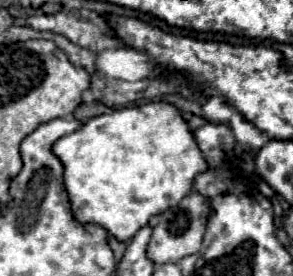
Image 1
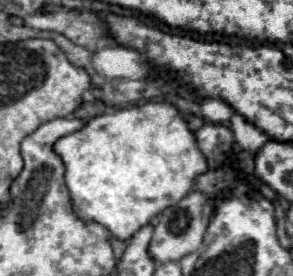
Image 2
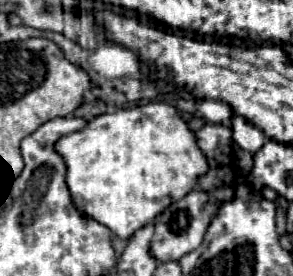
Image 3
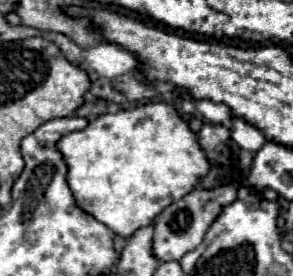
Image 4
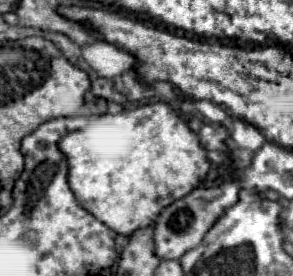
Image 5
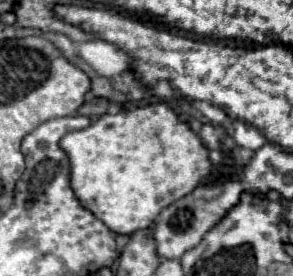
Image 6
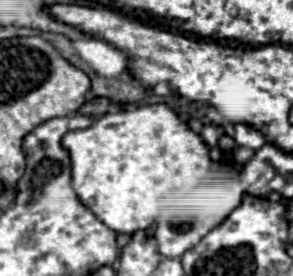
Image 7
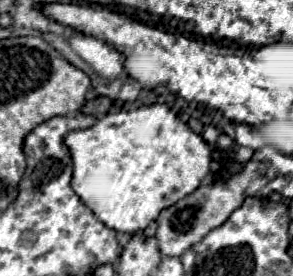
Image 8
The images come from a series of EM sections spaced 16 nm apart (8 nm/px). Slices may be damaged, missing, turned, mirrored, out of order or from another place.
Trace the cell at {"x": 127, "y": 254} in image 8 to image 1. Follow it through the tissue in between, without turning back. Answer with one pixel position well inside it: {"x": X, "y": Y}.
{"x": 135, "y": 272}

